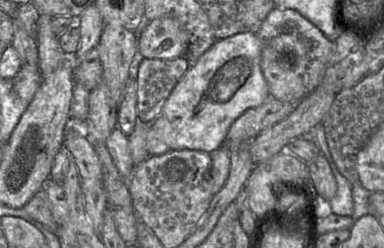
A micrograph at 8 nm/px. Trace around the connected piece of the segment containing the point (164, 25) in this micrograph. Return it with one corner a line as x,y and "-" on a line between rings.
174,18
154,19
136,33
140,58
173,59
186,53
188,34

